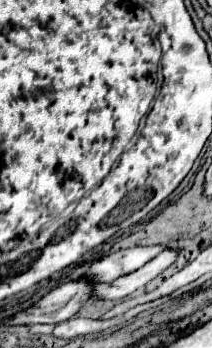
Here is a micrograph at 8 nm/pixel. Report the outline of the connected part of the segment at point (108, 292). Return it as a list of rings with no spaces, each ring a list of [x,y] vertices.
[[[165,249],[161,251],[155,259],[151,259],[149,263],[145,263],[141,269],[127,273],[111,283],[99,283],[93,291],[91,299],[113,299],[113,301],[121,301],[129,295],[133,295],[137,289],[145,287],[151,279],[155,279],[157,275],[161,275],[169,265],[173,265],[179,257],[181,249]]]

